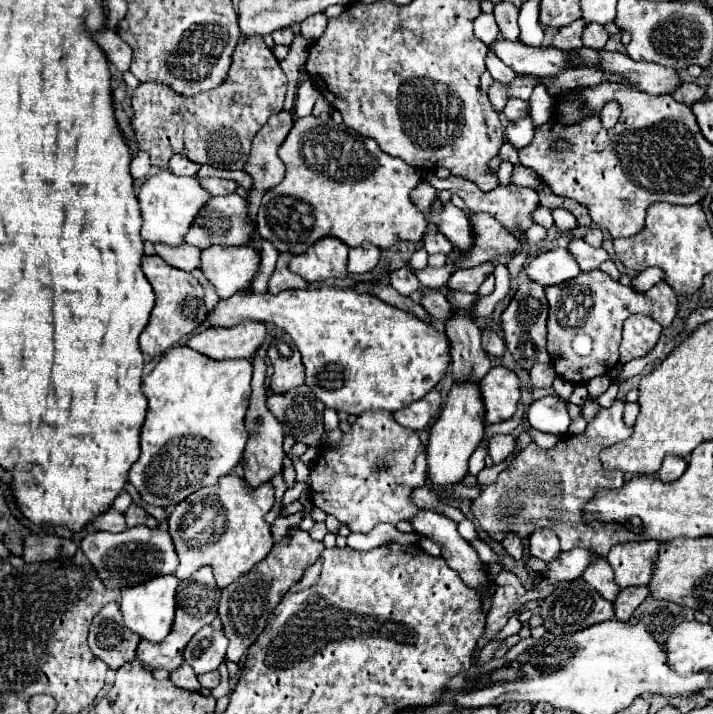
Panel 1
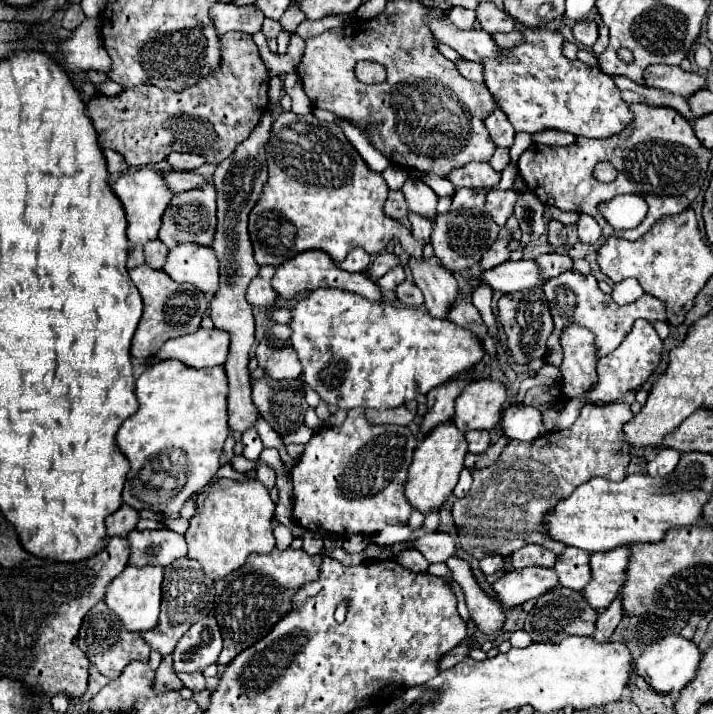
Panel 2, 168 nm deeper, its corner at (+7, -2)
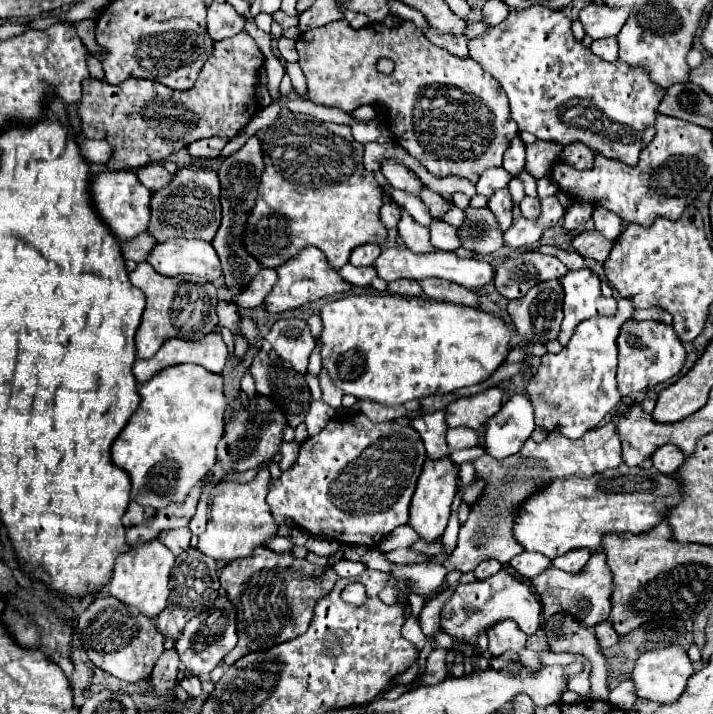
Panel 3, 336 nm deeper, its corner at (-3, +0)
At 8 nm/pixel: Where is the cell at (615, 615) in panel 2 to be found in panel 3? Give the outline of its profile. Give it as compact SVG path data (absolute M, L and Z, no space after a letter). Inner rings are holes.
M600 622L596 628L594 628L594 634L600 642L600 648L610 648L614 644L618 644L618 634L614 632L614 628L610 626L610 622Z

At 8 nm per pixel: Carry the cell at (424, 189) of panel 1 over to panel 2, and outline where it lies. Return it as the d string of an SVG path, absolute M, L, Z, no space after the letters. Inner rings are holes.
M392 190L388 200L386 200L386 206L384 206L384 212L394 218L394 220L406 220L408 216L408 204L404 200L404 194L400 190Z

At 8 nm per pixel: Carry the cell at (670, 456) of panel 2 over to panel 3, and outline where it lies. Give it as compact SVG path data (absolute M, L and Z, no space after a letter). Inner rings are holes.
M664 444L652 454L650 460L662 474L674 474L684 462L684 454L674 444Z

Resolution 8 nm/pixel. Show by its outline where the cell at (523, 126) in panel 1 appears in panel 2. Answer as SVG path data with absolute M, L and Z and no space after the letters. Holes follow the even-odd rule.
M496 146L496 152L494 152L492 160L490 160L492 168L494 168L494 170L498 170L498 172L502 172L502 170L504 170L504 166L506 166L508 162L510 162L510 148Z

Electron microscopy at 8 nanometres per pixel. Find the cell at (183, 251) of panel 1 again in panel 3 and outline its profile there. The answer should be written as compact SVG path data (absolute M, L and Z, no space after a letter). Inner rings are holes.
M138 234L138 238L132 238L130 242L122 242L120 248L122 248L124 258L134 260L134 262L146 262L146 256L154 248L154 244L156 240L152 236Z

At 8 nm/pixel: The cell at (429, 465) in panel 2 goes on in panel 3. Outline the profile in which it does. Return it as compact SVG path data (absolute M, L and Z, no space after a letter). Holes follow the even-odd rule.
M450 458L424 462L424 470L418 478L418 486L416 486L416 492L412 496L410 522L408 522L424 542L430 544L444 534L444 528L450 520L450 512L452 512L450 506L452 506L452 500L456 496L456 488L458 488L458 470Z

